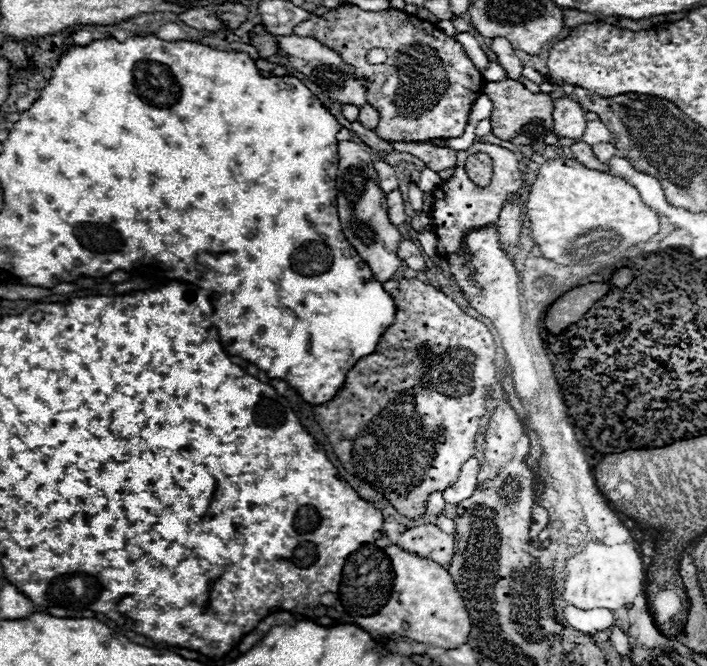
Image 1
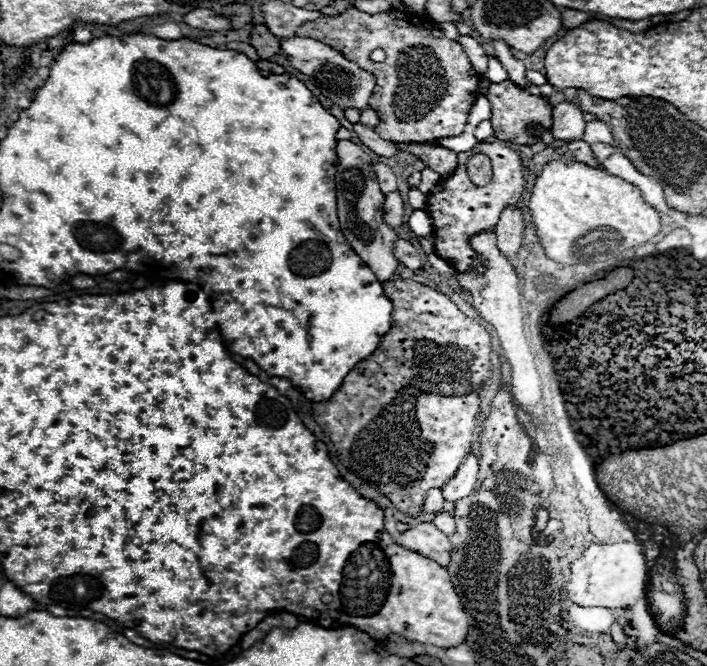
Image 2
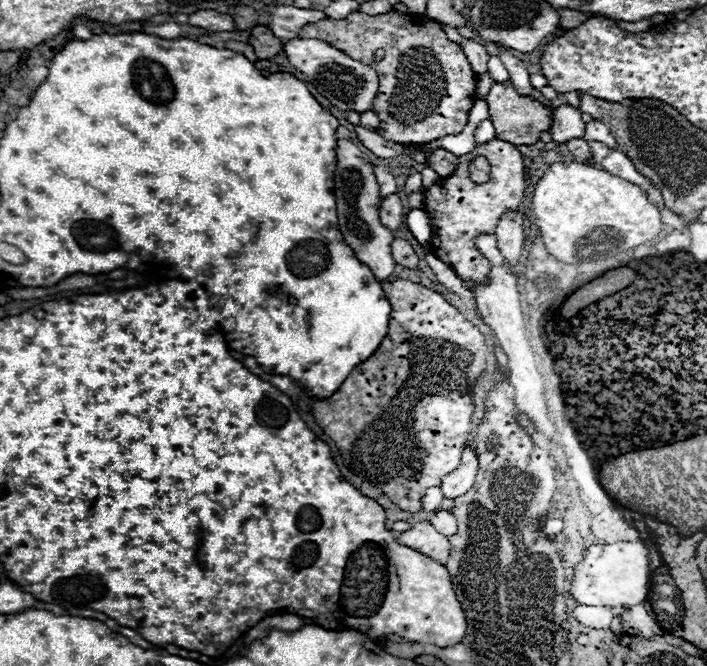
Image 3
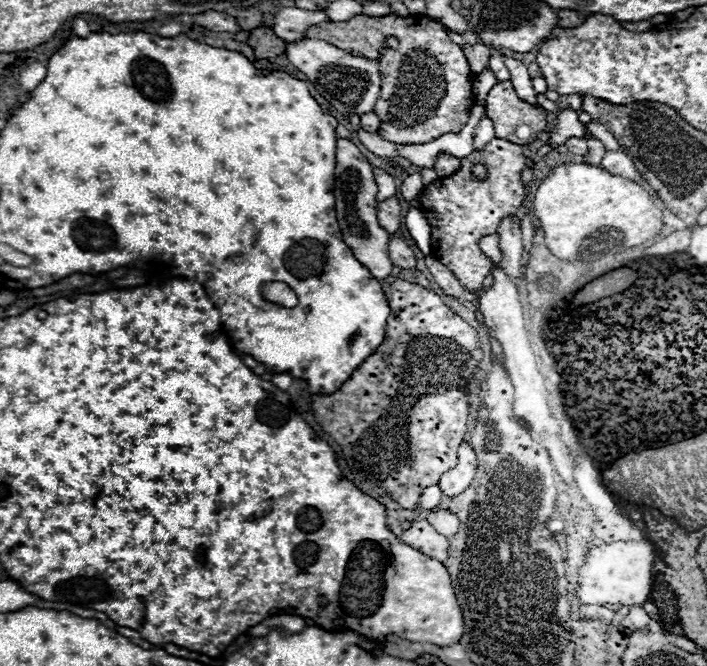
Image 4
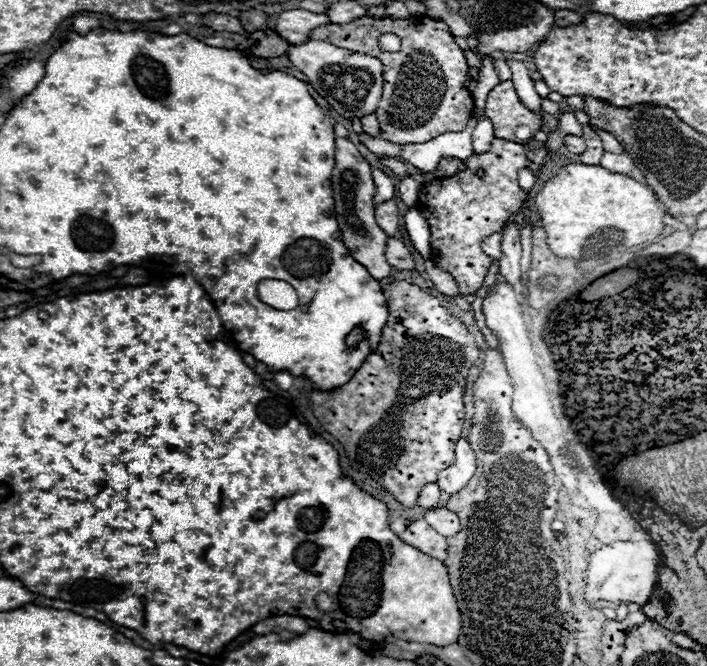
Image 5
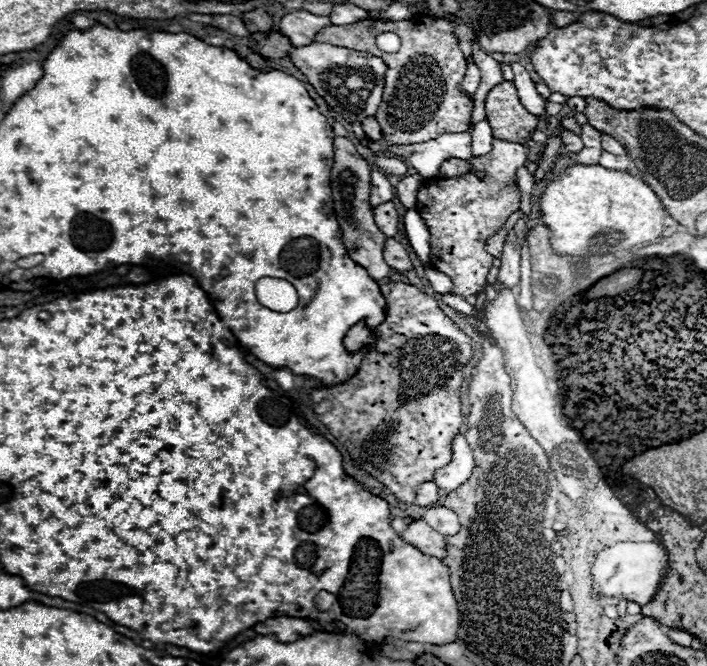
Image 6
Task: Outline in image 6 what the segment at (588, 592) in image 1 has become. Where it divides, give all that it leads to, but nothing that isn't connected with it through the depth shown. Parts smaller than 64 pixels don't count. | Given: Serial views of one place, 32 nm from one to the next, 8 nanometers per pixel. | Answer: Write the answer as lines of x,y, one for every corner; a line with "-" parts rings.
618,542
610,548
604,548
594,558
592,592
596,596
624,598
644,606
658,592
658,586
662,584
662,576
666,574
666,570
668,570
668,556
656,542

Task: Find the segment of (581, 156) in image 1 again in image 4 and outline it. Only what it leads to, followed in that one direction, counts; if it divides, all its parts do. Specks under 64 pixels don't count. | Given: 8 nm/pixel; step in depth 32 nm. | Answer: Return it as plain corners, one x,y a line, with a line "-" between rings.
572,138
566,142
568,144
568,150
576,156
586,156
588,154
588,146
586,146
586,140
584,138

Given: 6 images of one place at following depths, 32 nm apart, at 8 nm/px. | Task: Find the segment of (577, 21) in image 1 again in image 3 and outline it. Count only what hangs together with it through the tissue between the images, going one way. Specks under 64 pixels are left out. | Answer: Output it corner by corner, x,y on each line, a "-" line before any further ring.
560,10
560,18
562,18
562,28
574,28
588,20
584,12
576,12
576,10

